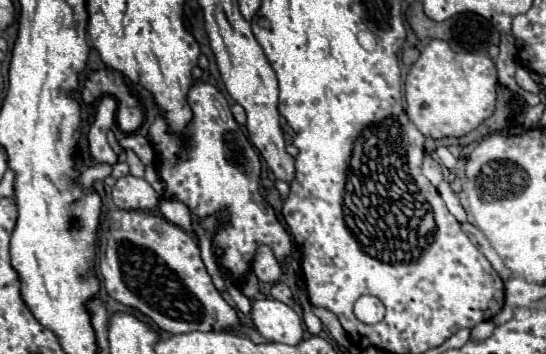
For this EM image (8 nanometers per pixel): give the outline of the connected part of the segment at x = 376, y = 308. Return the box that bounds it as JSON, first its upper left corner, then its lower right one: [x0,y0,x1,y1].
[355,295,385,325]

